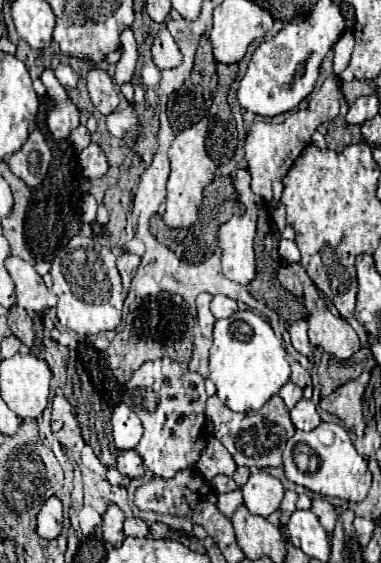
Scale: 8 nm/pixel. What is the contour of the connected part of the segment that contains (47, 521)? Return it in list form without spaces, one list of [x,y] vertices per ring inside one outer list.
[[[50,497],[38,513],[38,535],[42,539],[56,539],[62,531],[62,503],[58,497]]]

